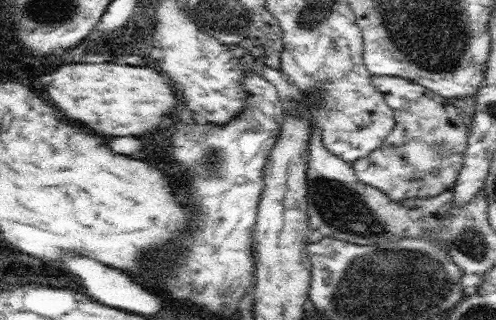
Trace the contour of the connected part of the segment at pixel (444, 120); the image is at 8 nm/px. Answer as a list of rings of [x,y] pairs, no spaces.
[[[372,75],[372,87],[382,95],[382,99],[392,109],[394,129],[390,131],[386,141],[378,149],[374,149],[366,159],[356,159],[356,163],[352,165],[356,177],[370,187],[378,187],[390,201],[404,201],[412,197],[426,199],[450,191],[458,179],[464,161],[464,151],[468,149],[468,129],[462,123],[462,113],[456,111],[448,103],[448,99],[442,99],[440,95],[434,95],[428,89],[422,89],[418,83],[412,83],[408,79]]]

